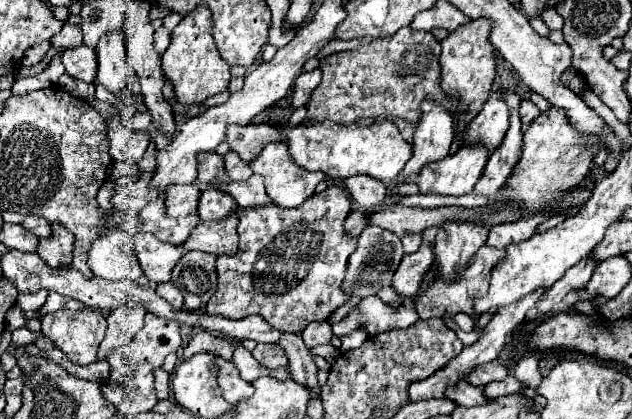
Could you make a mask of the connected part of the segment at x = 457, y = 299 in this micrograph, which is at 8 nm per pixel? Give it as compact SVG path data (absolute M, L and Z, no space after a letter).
M483 246L471 260L469 268L463 270L461 274L461 280L453 282L453 284L447 284L443 280L437 280L425 294L421 294L415 302L415 308L417 308L417 314L421 320L429 320L429 318L443 318L443 316L453 316L453 314L459 314L459 312L465 312L469 316L475 316L473 314L473 306L471 306L471 298L475 298L475 294L483 294L483 290L487 290L487 278L491 278L491 266L495 262L499 262L499 258L503 258L503 250L499 248L489 248L489 246Z

